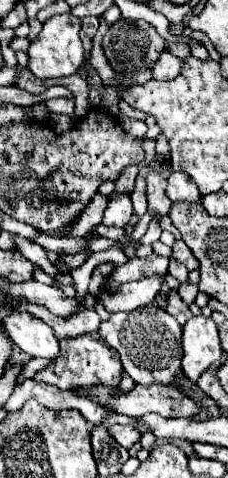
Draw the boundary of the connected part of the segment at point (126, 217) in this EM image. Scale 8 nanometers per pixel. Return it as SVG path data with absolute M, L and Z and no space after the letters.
M113 195L103 215L103 225L125 227L131 221L131 217L133 217L133 205L129 195Z

